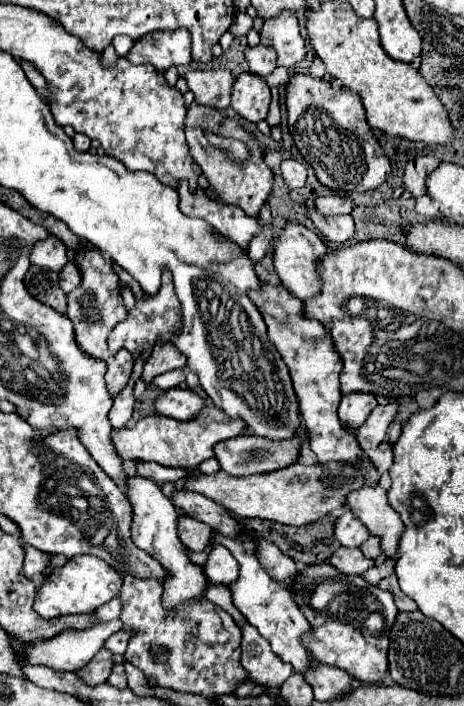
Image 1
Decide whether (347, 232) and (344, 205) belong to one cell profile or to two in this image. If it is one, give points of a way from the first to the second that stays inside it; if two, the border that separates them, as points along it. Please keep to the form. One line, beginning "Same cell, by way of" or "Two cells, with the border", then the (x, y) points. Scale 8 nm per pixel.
Two cells, with the border (315, 197), (315, 207), (317, 208), (317, 211), (319, 213), (322, 213), (324, 216), (351, 215)

